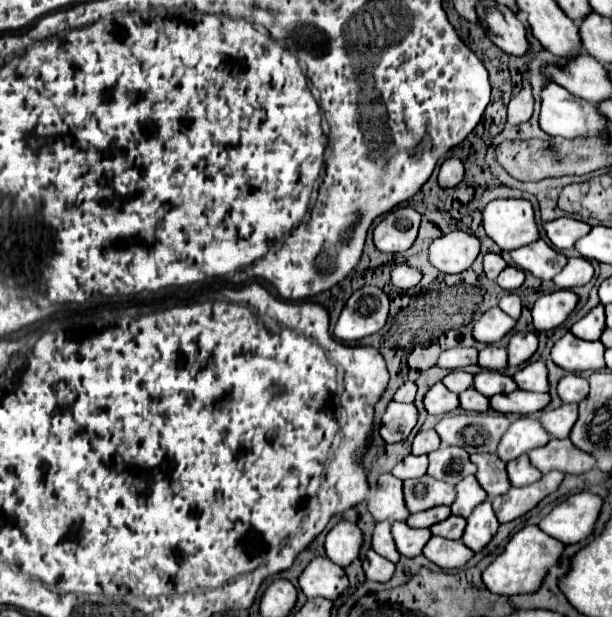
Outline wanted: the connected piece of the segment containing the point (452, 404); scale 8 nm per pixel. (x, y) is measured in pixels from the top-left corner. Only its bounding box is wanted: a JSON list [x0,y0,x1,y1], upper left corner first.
[425,384,459,416]

